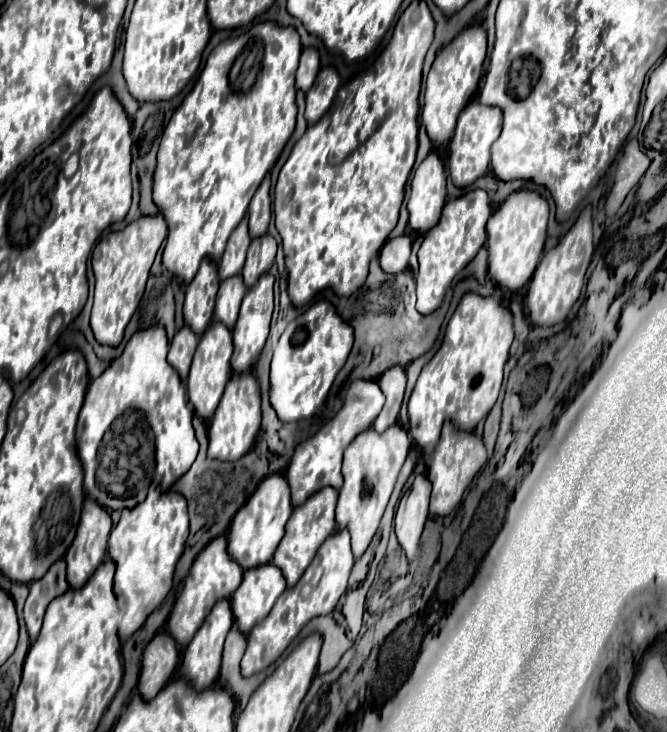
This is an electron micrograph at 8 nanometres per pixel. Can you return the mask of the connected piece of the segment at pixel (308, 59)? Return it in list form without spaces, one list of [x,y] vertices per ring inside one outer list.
[[[304,48],[302,56],[300,56],[300,66],[296,72],[296,86],[306,92],[312,86],[318,70],[320,70],[318,50],[316,48]]]

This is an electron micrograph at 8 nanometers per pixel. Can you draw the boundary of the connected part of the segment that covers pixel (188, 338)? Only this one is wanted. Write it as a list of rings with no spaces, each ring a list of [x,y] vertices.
[[[182,326],[170,344],[168,362],[174,366],[174,370],[180,374],[184,382],[188,378],[188,368],[190,368],[192,352],[196,350],[196,344],[198,344],[198,336],[188,326]]]

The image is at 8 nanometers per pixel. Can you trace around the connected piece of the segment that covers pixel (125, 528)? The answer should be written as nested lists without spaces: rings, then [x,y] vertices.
[[[154,490],[144,502],[122,512],[120,522],[112,528],[108,540],[108,552],[116,562],[114,594],[122,606],[122,620],[118,628],[120,642],[126,642],[170,592],[174,568],[184,550],[186,538],[188,510],[184,496],[178,492]]]

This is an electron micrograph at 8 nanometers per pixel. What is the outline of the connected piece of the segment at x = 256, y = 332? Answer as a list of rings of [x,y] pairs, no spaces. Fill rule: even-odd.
[[[264,274],[260,280],[246,292],[240,308],[238,322],[234,326],[234,354],[232,354],[232,370],[236,372],[246,372],[254,366],[258,360],[262,346],[268,338],[268,328],[270,328],[270,318],[272,318],[272,308],[274,308],[274,276]]]

